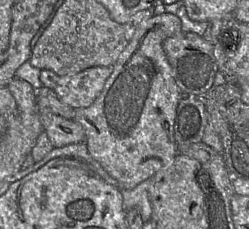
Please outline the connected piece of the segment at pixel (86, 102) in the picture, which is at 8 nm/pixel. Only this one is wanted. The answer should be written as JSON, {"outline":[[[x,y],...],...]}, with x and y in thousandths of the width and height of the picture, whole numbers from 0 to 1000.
{"outline":[[[394,288],[237,332],[217,402],[249,450],[293,476],[357,467],[410,402],[450,310],[454,288]]]}

